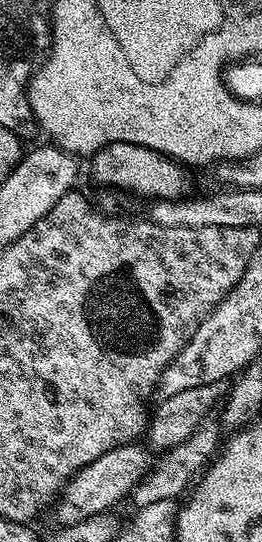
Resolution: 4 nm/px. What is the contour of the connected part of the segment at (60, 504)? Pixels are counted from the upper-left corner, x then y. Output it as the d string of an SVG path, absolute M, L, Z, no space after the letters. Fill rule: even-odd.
M130 442L105 452L80 471L66 484L55 502L54 513L59 526L91 518L92 515L109 512L124 497L129 496L139 480L150 471L154 457L139 442Z

